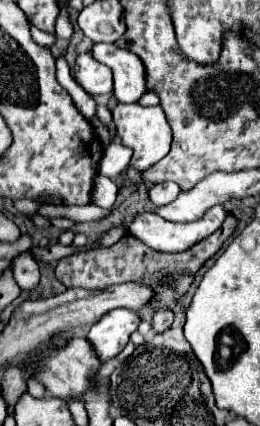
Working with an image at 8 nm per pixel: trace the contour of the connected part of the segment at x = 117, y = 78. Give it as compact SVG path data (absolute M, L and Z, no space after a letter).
M94 44L92 54L114 72L114 96L118 102L132 104L148 92L146 68L136 54L122 50L116 44Z

